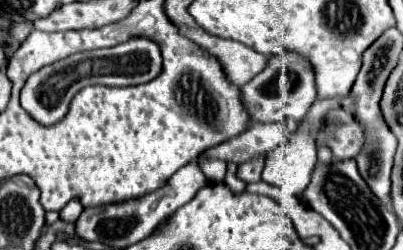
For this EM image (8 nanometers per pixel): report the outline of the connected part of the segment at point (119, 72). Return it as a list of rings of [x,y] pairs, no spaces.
[[[133,38],[125,44],[117,44],[113,48],[105,50],[91,50],[91,52],[79,52],[71,54],[57,62],[57,72],[47,72],[49,76],[29,76],[29,80],[23,86],[21,104],[25,112],[39,122],[41,126],[51,126],[59,122],[73,100],[73,96],[91,84],[103,84],[103,86],[137,86],[153,80],[161,72],[161,52],[159,46],[149,38]]]

